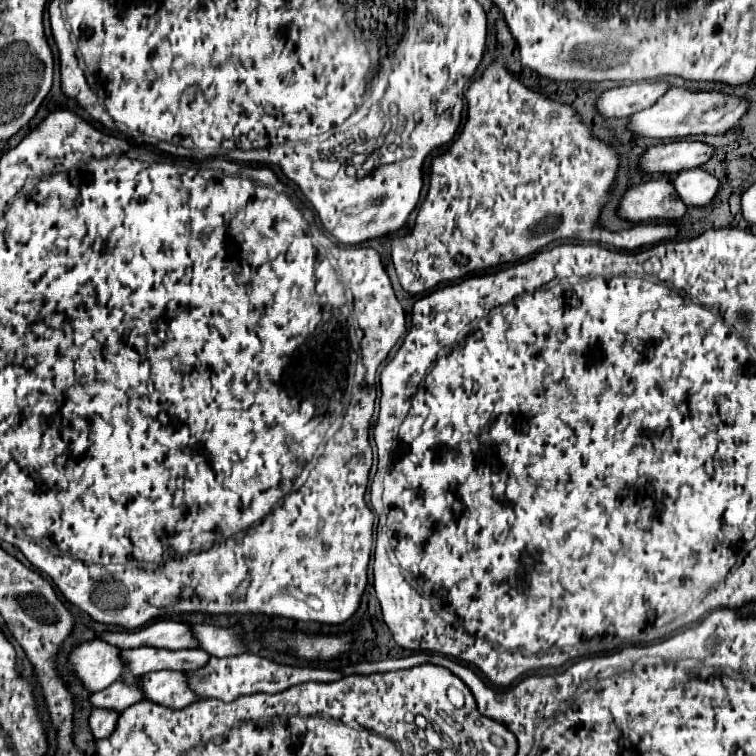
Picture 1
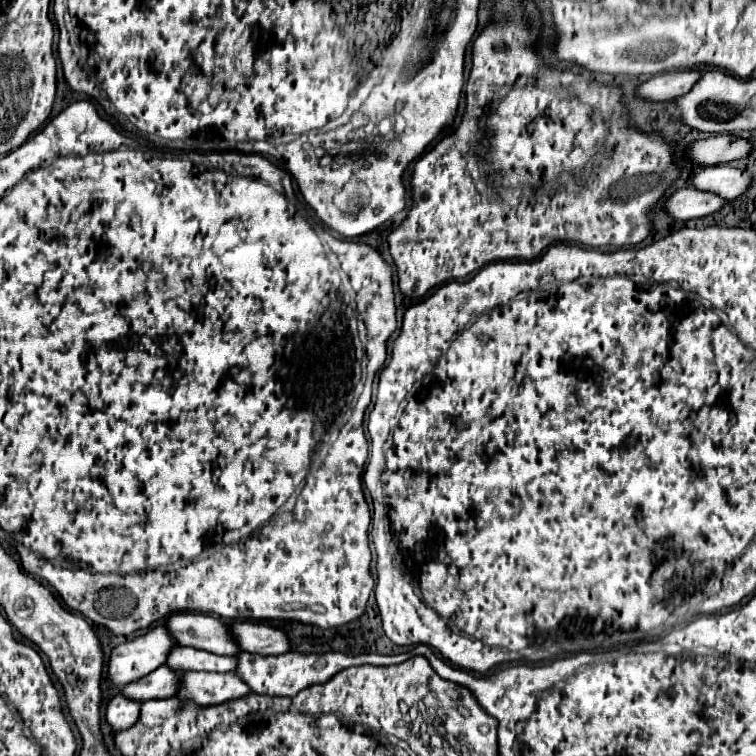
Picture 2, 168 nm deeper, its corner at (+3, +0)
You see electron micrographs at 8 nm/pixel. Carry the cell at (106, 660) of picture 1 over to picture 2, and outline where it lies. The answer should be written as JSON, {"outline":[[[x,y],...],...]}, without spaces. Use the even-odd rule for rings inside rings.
{"outline":[[[165,625],[151,629],[149,633],[135,637],[113,649],[109,661],[109,679],[123,687],[127,683],[139,681],[147,673],[165,665],[169,653],[179,643],[171,637]]]}

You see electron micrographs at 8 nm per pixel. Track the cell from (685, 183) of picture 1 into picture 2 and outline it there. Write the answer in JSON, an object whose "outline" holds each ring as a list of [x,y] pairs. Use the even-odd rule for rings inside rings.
{"outline":[[[731,165],[705,167],[699,175],[693,177],[693,185],[697,189],[715,191],[727,199],[741,197],[751,187],[751,183],[753,183],[753,175],[749,171],[741,171]]]}

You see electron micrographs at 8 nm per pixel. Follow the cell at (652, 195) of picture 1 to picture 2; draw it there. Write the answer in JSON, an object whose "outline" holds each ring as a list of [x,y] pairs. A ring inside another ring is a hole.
{"outline":[[[679,189],[667,201],[667,211],[669,215],[685,221],[685,219],[713,215],[729,203],[731,203],[729,199],[723,199],[717,193],[699,191],[699,189]]]}

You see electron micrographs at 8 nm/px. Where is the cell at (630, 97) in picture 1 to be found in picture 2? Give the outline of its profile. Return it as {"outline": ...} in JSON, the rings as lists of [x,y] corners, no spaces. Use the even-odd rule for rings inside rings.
{"outline":[[[673,71],[655,75],[643,85],[639,85],[639,95],[651,101],[671,101],[691,91],[695,81],[699,81],[701,71]]]}

